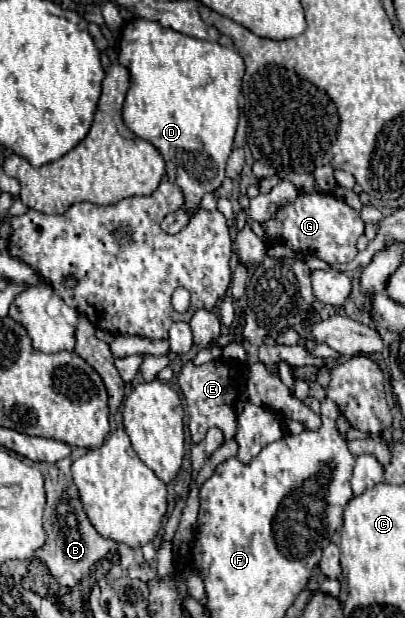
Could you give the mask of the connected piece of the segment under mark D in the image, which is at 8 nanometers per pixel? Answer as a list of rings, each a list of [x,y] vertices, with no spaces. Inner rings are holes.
[[[137,18],[129,20],[121,30],[119,64],[123,64],[131,76],[129,90],[121,108],[125,126],[139,138],[151,142],[161,152],[167,166],[167,178],[175,182],[185,194],[181,210],[167,214],[161,222],[161,228],[165,232],[177,234],[187,226],[191,214],[201,208],[203,194],[215,192],[225,180],[225,164],[233,150],[233,136],[239,118],[237,100],[241,94],[241,78],[245,72],[243,58],[233,48],[209,40],[197,40],[171,28],[163,28],[159,22]]]

